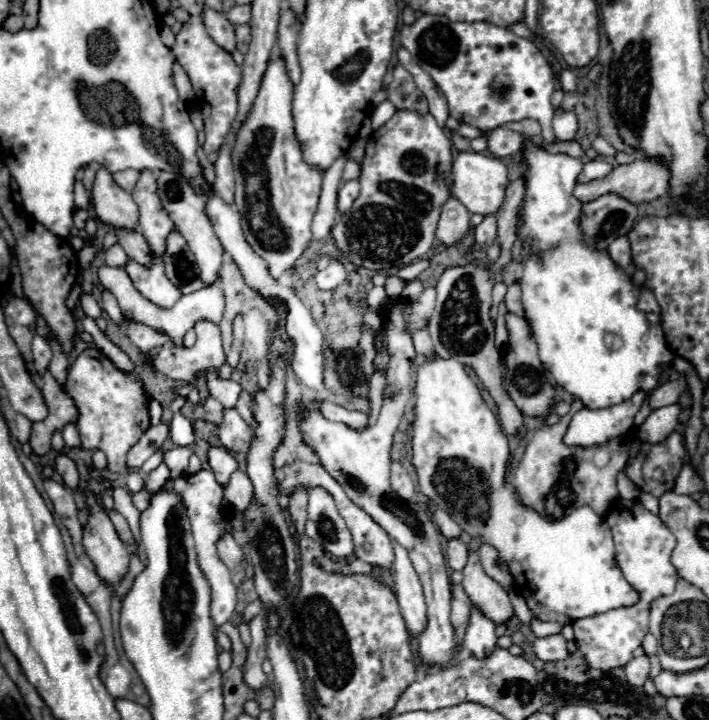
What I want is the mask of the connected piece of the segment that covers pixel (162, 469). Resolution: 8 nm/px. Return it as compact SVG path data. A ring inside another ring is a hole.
M160 463L150 475L146 475L146 491L152 495L152 493L156 493L164 483L168 483L168 479L170 479L170 471L168 471L168 467L164 465L164 463Z

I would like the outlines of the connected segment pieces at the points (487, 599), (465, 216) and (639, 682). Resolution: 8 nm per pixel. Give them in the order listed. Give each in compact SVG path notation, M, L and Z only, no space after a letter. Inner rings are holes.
M476 551L468 553L468 563L462 569L462 573L464 573L462 587L464 587L466 595L494 623L502 623L502 621L508 621L512 617L514 611L512 611L512 603L508 599L508 593L492 577L488 577L484 573L484 569L480 565L480 557Z
M450 197L442 207L442 215L440 215L438 229L436 229L436 239L444 245L454 245L466 235L468 229L470 229L468 209L458 199Z
M642 655L642 657L634 657L632 661L626 663L624 667L626 671L626 679L628 683L632 683L634 687L642 687L648 673L650 673L650 661L648 661L648 655Z

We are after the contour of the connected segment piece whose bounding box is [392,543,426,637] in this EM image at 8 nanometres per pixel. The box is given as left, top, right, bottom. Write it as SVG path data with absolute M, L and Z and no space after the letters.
M394 543L394 553L396 553L396 559L392 565L394 593L398 599L402 617L406 621L406 627L416 637L426 627L426 603L424 603L422 587L412 567L412 561L408 557L408 551L398 543Z

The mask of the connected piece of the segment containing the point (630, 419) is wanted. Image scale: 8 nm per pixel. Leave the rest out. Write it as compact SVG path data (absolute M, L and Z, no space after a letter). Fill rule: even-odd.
M638 391L632 399L606 407L606 409L580 409L574 413L568 431L564 435L564 443L570 447L594 447L604 445L610 439L620 439L634 431L634 415L644 403L646 393Z

